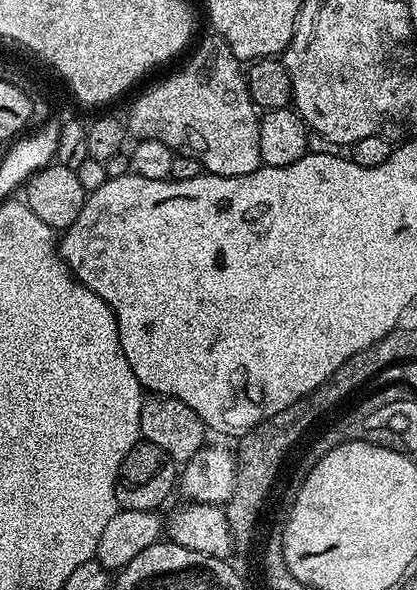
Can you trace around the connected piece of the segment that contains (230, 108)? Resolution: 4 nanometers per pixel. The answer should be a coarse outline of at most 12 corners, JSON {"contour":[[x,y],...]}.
{"contour":[[209,34],[130,108],[135,137],[252,174],[259,109]]}

